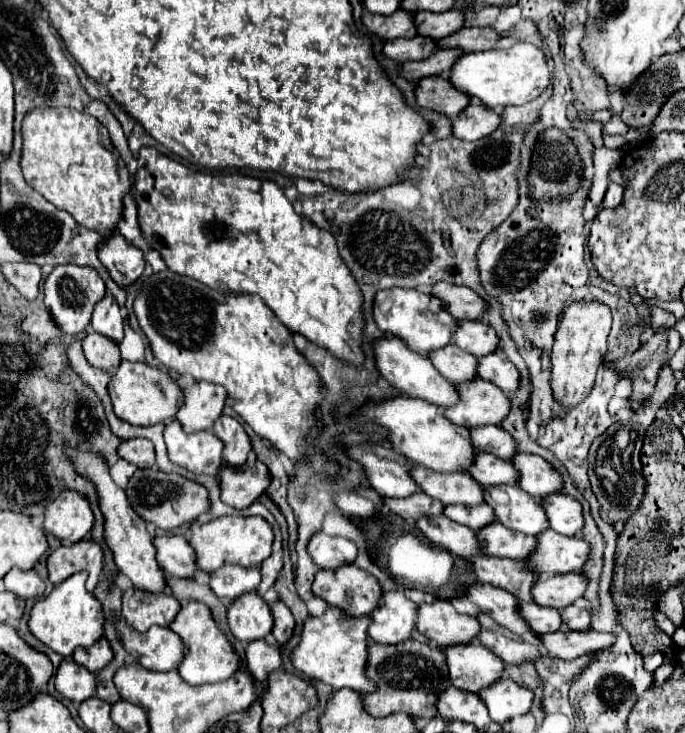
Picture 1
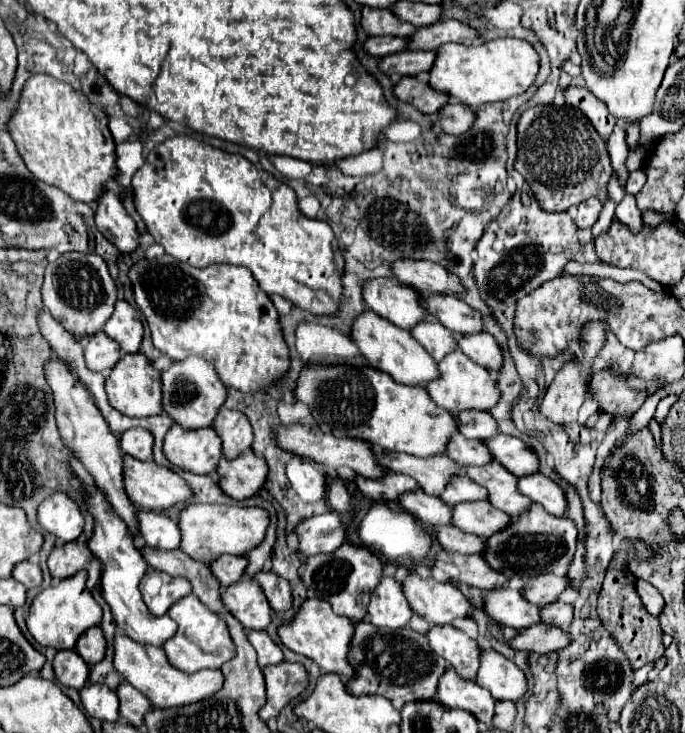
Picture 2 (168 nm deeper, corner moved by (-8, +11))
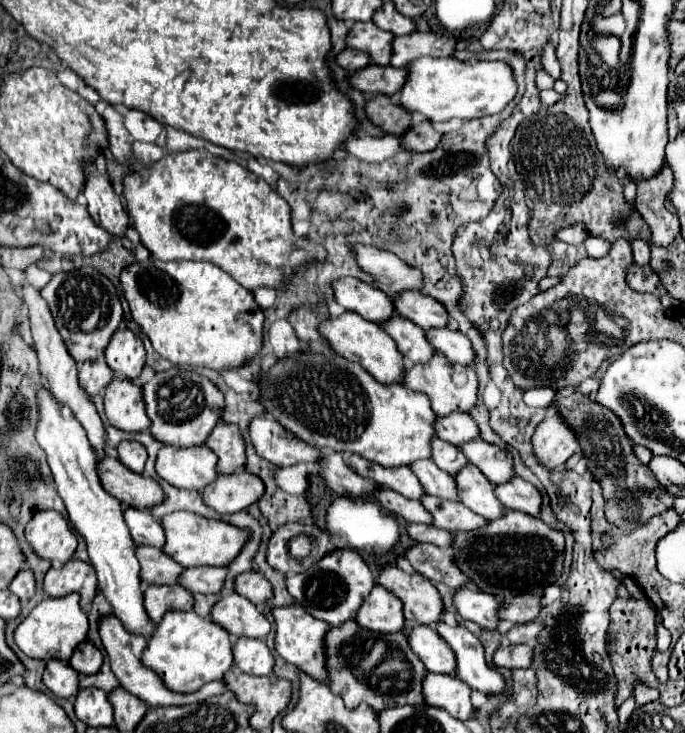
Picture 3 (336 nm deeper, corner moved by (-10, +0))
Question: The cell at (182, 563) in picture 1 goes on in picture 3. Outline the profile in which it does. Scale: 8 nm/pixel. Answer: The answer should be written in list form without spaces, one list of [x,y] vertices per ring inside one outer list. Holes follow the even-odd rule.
[[[126,508],[124,510],[124,520],[130,528],[130,536],[134,544],[146,544],[146,546],[164,546],[164,532],[162,526],[150,516],[148,510],[138,510],[138,508]]]

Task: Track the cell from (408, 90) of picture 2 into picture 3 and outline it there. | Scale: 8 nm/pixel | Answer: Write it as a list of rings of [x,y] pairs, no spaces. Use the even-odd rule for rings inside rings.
[[[378,96],[378,98],[370,98],[366,100],[366,118],[382,128],[386,134],[392,134],[392,136],[400,136],[408,130],[410,126],[410,112],[402,110],[402,106],[394,104],[388,96]]]

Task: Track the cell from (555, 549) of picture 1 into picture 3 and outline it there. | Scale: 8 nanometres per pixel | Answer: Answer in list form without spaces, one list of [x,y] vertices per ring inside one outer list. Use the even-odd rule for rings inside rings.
[[[502,508],[502,516],[490,520],[486,528],[478,528],[478,532],[456,532],[452,550],[454,562],[466,578],[478,590],[492,592],[496,598],[534,592],[534,588],[546,588],[562,576],[562,532],[548,528],[540,518],[510,508]]]

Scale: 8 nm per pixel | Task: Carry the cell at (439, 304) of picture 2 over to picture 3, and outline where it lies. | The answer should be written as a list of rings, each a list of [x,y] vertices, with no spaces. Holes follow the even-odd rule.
[[[400,292],[392,298],[394,308],[398,314],[402,314],[404,318],[412,320],[414,324],[418,324],[420,328],[428,330],[428,328],[440,328],[448,324],[448,312],[446,308],[434,300],[432,296],[426,296],[422,292]]]

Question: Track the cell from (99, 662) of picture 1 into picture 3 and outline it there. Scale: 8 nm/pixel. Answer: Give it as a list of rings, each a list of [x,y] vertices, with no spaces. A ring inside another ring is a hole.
[[[84,640],[82,644],[78,644],[78,648],[74,648],[74,654],[68,662],[82,676],[96,674],[102,666],[102,652],[90,640]]]

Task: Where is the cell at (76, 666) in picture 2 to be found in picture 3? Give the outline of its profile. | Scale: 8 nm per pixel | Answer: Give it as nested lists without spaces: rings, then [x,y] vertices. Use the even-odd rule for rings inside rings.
[[[50,660],[46,664],[42,682],[46,684],[46,688],[58,696],[58,698],[72,698],[78,692],[78,682],[80,676],[78,672],[74,672],[74,668],[70,668],[66,662],[60,660]]]

